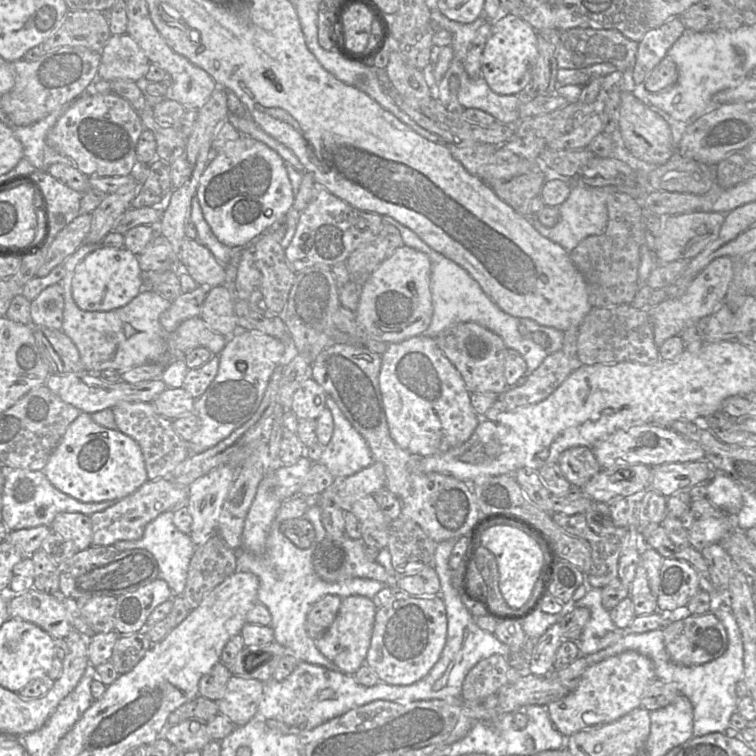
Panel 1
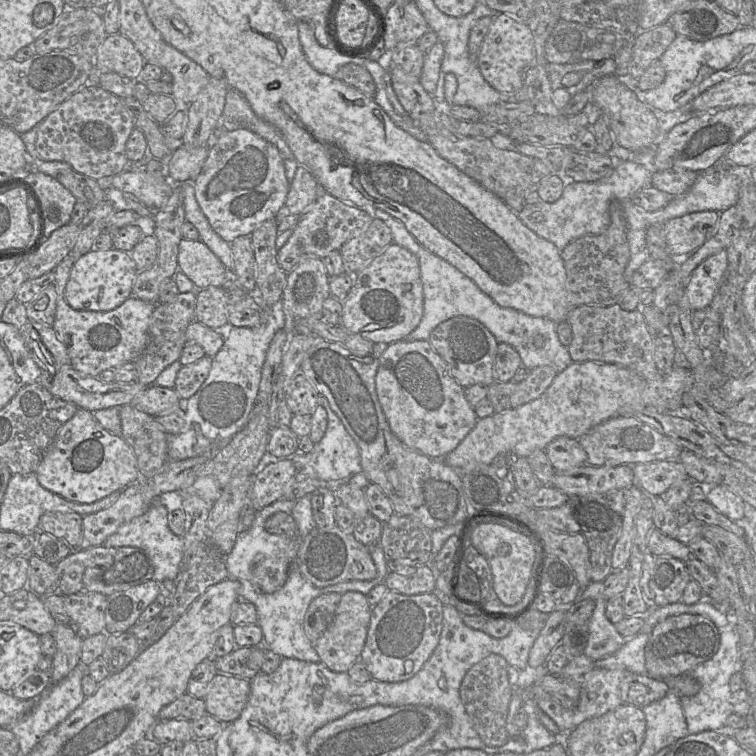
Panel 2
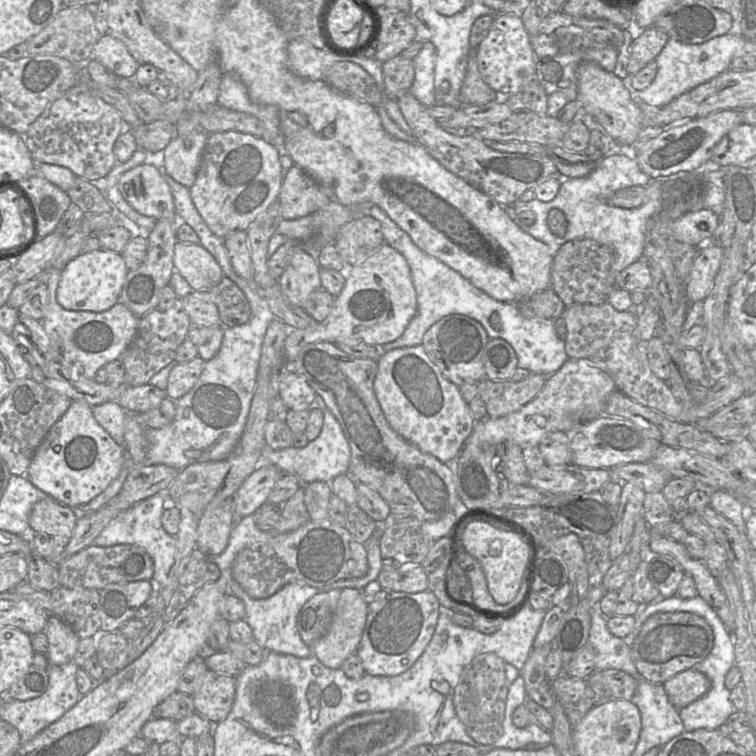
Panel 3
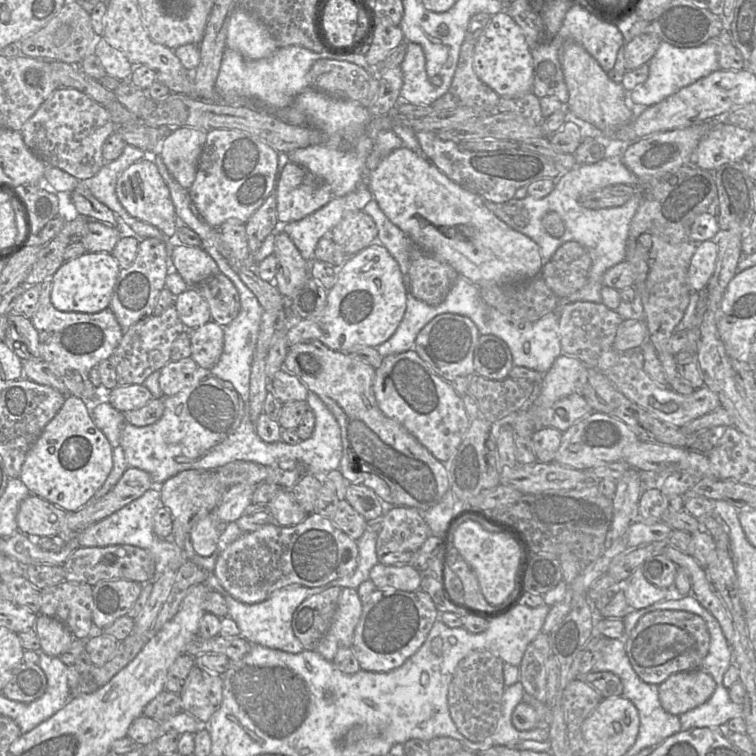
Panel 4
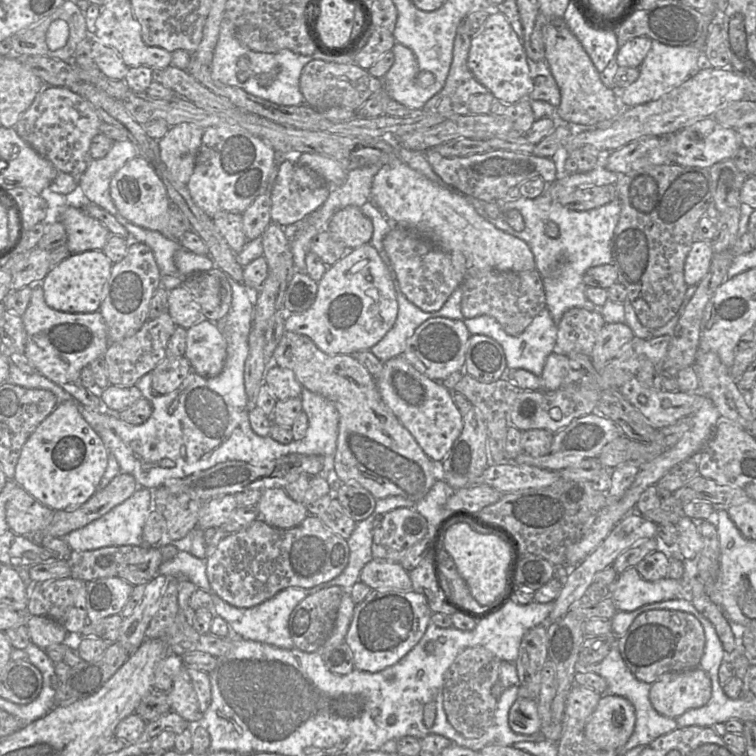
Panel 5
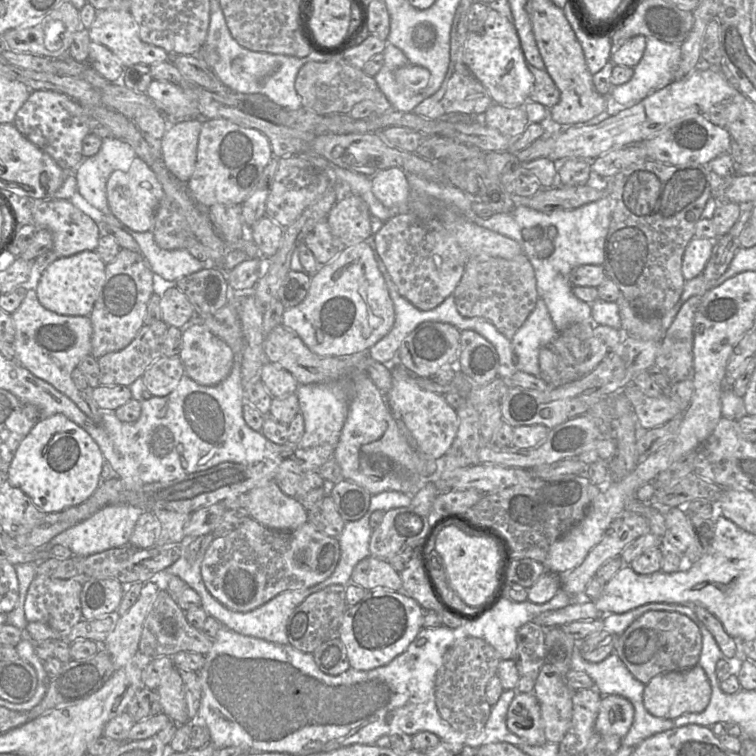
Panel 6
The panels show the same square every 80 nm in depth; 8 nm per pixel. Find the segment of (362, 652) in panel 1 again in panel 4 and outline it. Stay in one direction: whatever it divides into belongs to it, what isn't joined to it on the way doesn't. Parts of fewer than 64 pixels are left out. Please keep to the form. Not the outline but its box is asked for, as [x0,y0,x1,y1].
[316,588,362,661]

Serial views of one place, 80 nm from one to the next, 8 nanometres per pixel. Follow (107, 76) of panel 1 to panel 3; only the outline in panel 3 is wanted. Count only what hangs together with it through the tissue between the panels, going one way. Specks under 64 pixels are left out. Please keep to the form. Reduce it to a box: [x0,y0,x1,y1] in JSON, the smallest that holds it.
[91,34,140,79]

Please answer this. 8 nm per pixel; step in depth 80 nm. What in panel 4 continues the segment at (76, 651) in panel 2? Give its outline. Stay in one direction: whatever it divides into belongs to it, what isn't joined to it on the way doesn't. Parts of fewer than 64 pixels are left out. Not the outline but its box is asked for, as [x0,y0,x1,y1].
[34,615,75,657]

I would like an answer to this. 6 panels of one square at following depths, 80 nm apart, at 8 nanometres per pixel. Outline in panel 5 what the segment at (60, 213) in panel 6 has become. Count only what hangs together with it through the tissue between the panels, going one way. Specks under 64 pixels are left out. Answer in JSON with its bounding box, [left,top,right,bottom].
[59,207,109,254]

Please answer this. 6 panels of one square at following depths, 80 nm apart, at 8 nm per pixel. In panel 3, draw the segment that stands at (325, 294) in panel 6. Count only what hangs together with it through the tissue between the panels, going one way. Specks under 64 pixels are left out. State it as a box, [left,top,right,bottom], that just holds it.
[284,243,417,362]

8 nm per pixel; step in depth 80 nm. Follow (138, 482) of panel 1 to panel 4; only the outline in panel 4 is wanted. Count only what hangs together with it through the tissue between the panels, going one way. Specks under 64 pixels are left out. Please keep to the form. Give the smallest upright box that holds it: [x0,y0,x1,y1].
[19,396,113,512]

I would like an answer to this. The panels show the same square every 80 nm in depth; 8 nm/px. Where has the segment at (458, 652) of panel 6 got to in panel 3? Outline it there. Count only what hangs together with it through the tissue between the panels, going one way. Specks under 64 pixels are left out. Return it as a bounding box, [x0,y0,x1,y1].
[453,653,508,745]

